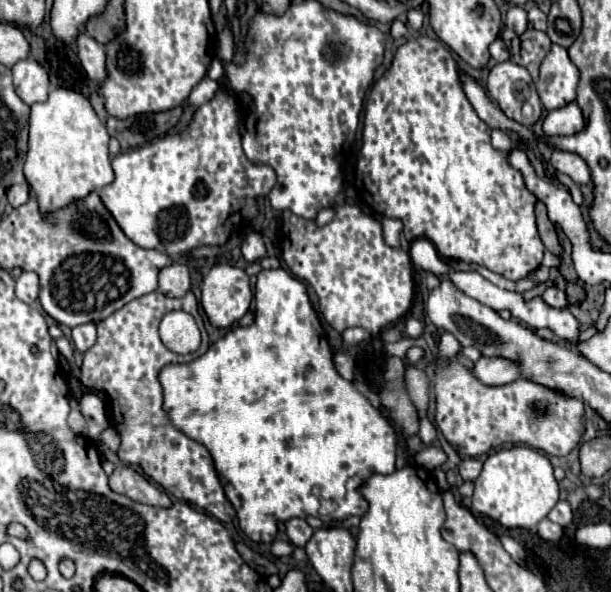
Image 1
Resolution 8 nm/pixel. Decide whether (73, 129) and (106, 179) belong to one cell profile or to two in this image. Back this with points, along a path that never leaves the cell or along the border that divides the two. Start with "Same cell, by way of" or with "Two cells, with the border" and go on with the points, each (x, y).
Same cell, by way of (73, 133), (92, 174)

